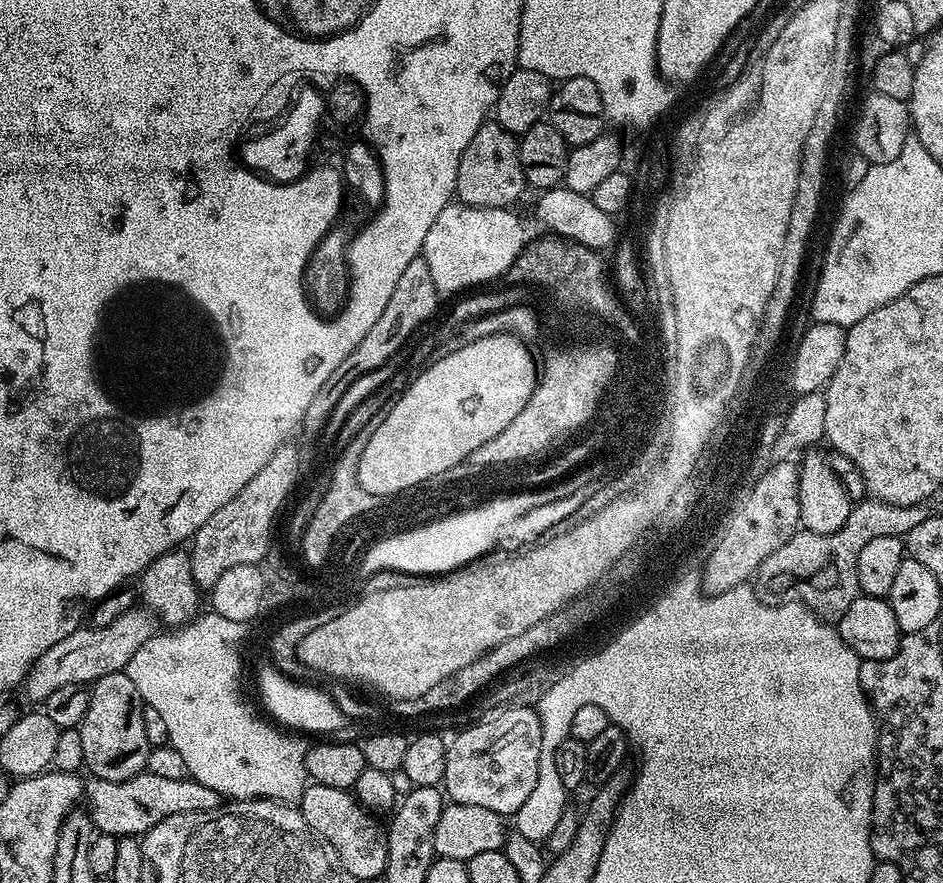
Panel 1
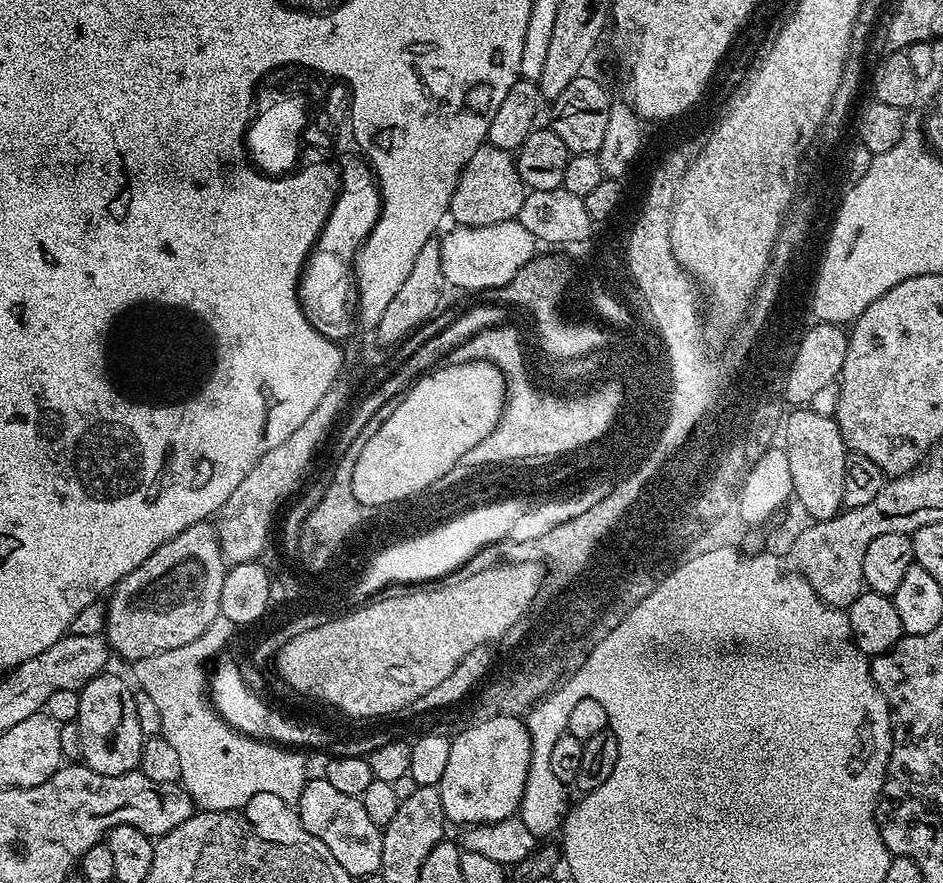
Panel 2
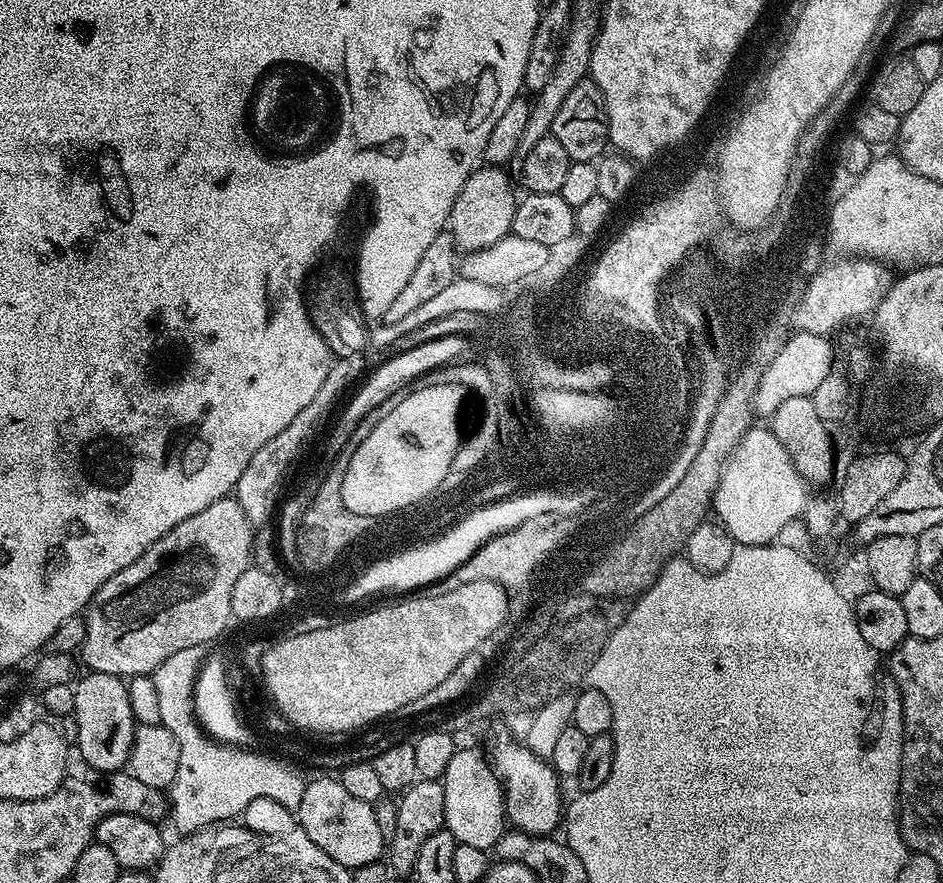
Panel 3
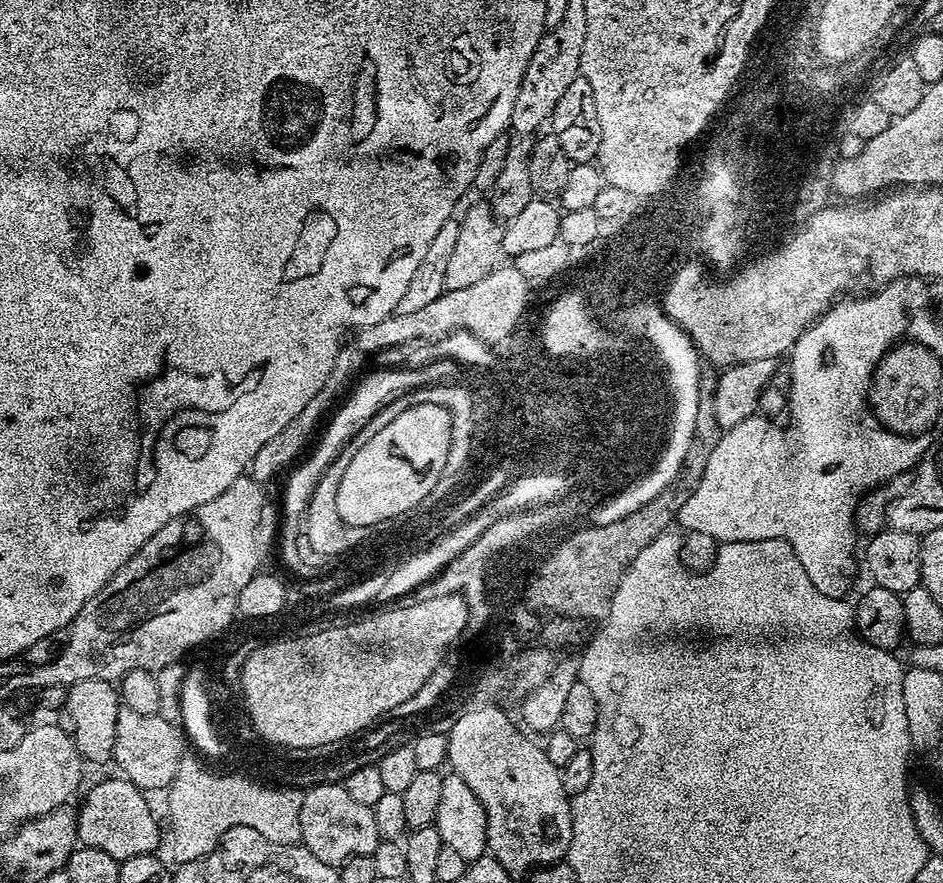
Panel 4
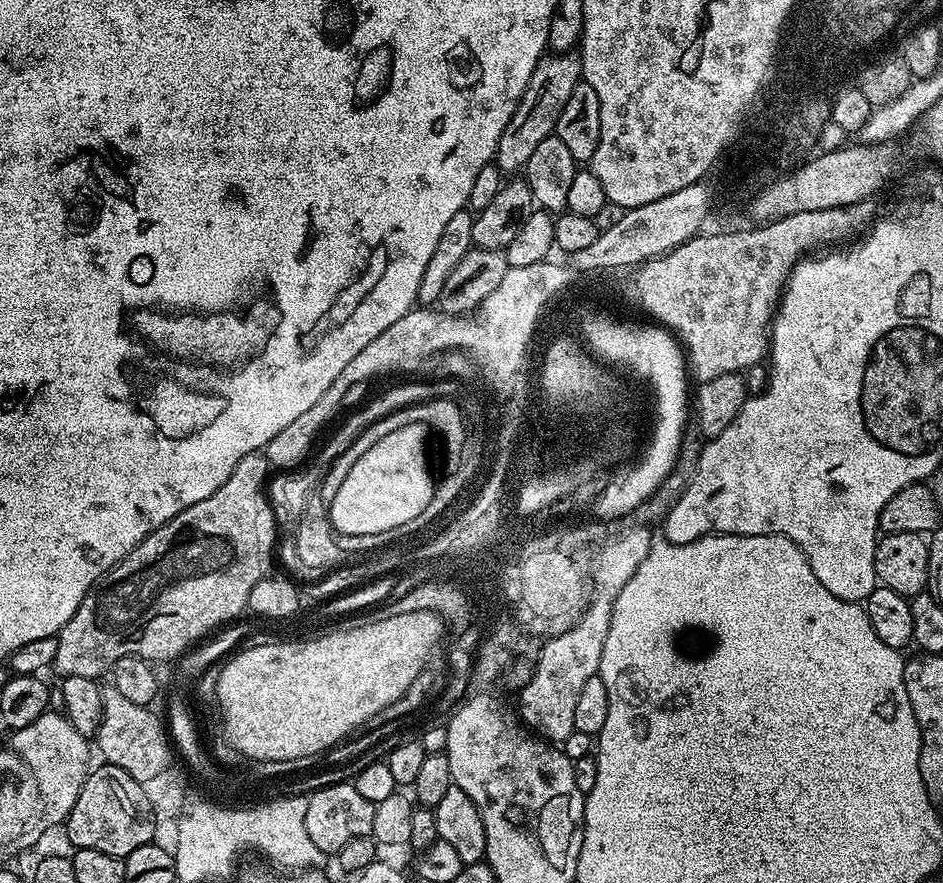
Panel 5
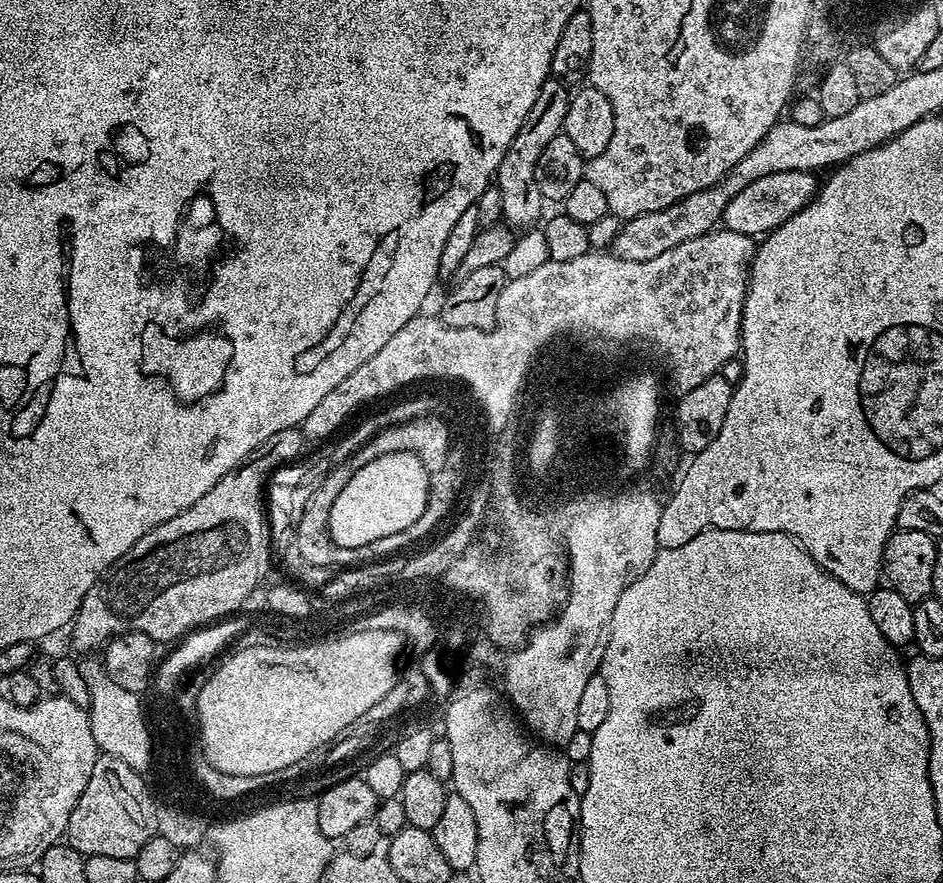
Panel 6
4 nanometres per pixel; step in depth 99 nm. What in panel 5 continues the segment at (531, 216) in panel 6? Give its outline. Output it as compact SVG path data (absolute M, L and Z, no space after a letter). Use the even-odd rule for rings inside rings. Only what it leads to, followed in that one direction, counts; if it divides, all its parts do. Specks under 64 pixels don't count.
M575 51L545 54L540 57L506 130L502 130L498 138L494 163L501 173L516 174L524 169L526 162L530 162L530 154L534 154L542 138L555 133L556 123L558 118L562 118L562 109L570 99L570 93L574 91L574 86L581 82L580 58Z

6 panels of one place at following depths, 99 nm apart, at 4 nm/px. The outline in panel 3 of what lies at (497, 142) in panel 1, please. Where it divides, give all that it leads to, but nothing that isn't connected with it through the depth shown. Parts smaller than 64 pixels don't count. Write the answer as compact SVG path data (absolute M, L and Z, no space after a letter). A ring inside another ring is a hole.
M500 166L477 168L470 174L470 178L466 178L458 198L454 198L447 227L461 253L467 254L489 248L511 233L518 196L512 193L512 184L504 171Z

